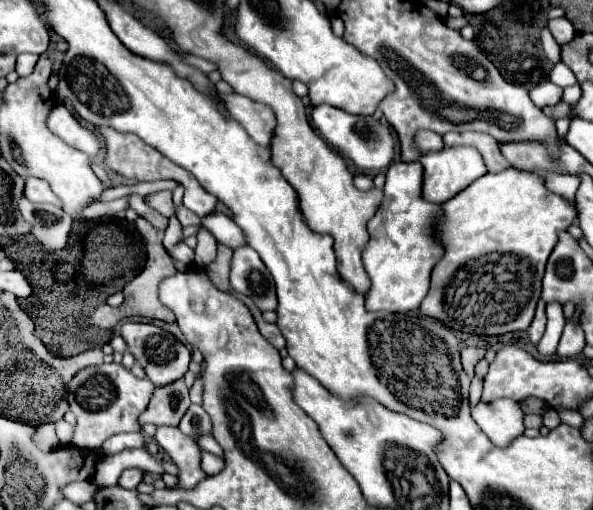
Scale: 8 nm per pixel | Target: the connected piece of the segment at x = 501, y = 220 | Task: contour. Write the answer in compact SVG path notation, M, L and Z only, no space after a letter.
M519 169L487 173L439 207L441 217L433 225L433 233L443 247L443 257L431 271L431 287L419 311L469 335L503 335L527 329L539 301L547 257L557 243L557 231L565 231L575 221L577 209L547 191L537 175Z

